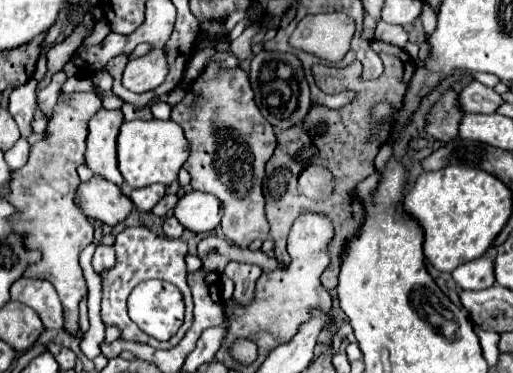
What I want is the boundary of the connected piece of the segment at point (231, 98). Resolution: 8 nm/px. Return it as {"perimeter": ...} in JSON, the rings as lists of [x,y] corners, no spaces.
{"perimeter":[[[209,60],[199,78],[191,84],[191,90],[185,92],[185,98],[173,106],[171,120],[179,122],[191,142],[191,154],[185,162],[185,168],[191,174],[191,188],[217,196],[223,202],[223,220],[221,228],[227,240],[239,248],[247,248],[253,240],[265,242],[269,238],[269,222],[265,218],[265,196],[263,196],[263,178],[265,164],[273,156],[277,146],[273,126],[259,112],[253,90],[249,86],[249,74],[245,70],[229,68],[223,70],[221,62]]]}

